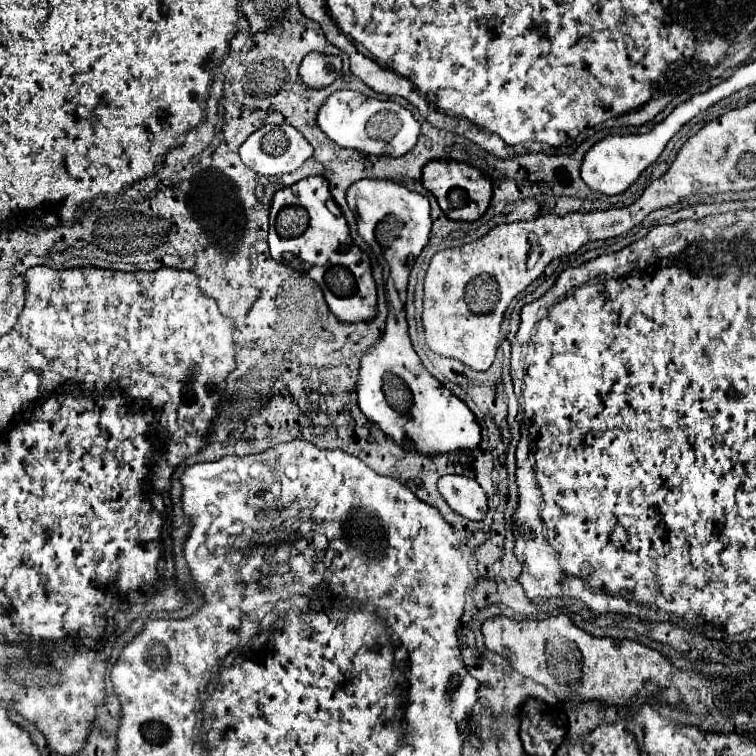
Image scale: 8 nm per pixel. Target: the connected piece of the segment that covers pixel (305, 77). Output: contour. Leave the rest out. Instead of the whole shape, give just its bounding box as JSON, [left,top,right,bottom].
[300,53,342,89]

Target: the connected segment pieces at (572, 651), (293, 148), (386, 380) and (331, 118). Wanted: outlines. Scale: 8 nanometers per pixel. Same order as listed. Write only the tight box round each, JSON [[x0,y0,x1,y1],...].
[[482,615,676,703],[240,125,312,175],[358,319,482,455],[316,91,420,157]]

